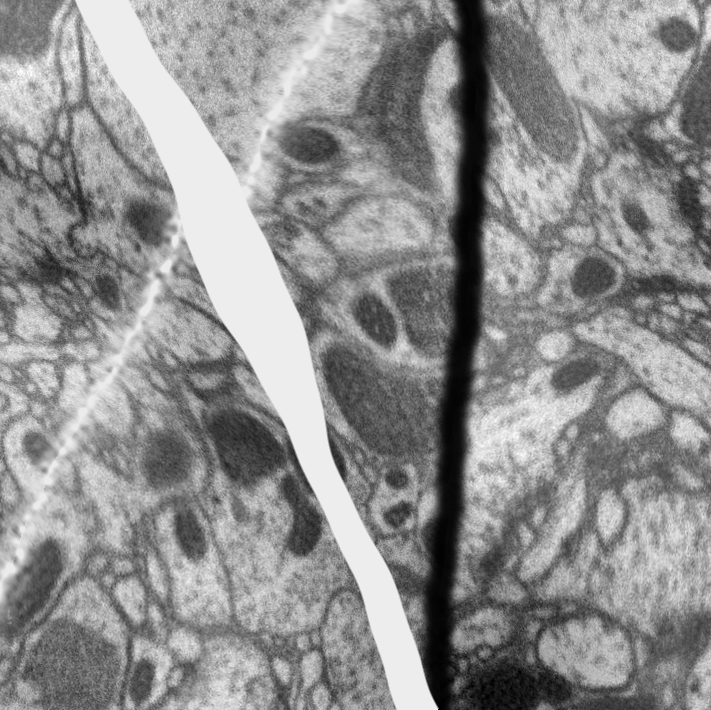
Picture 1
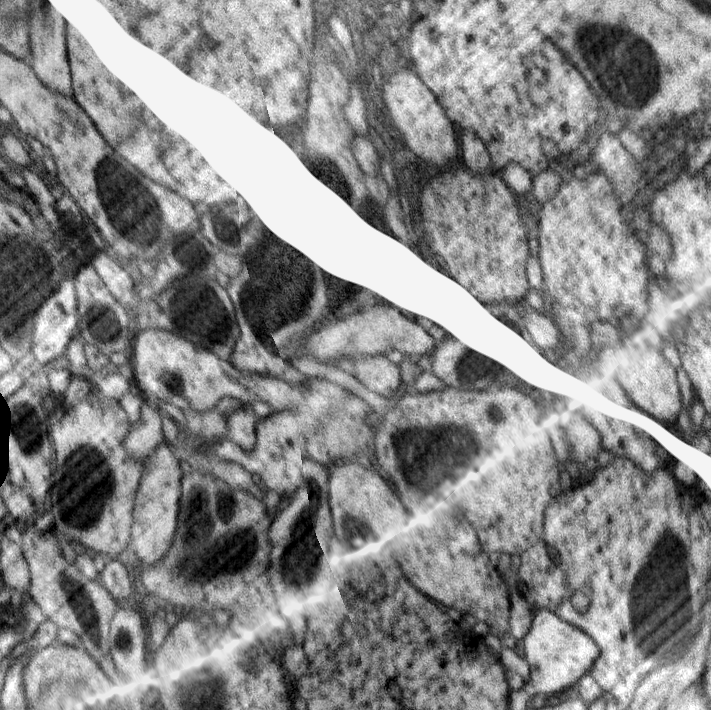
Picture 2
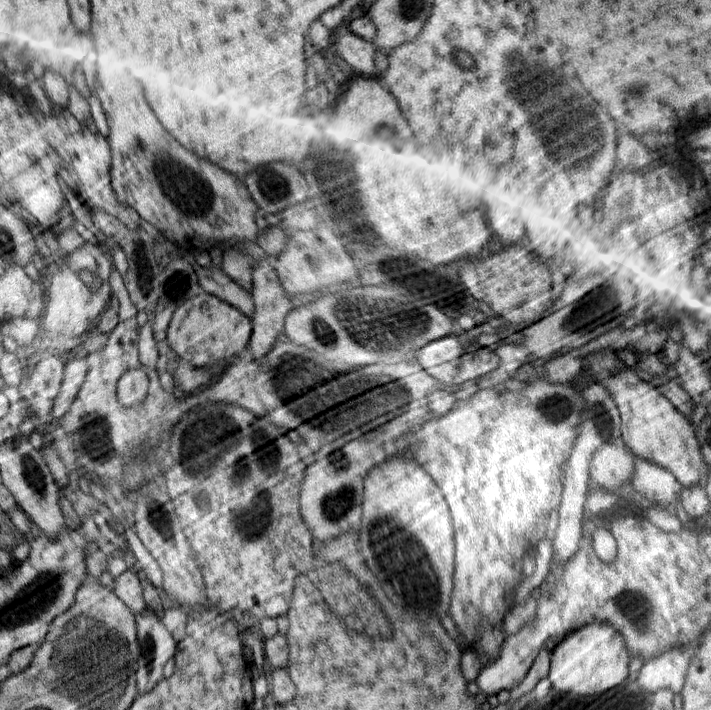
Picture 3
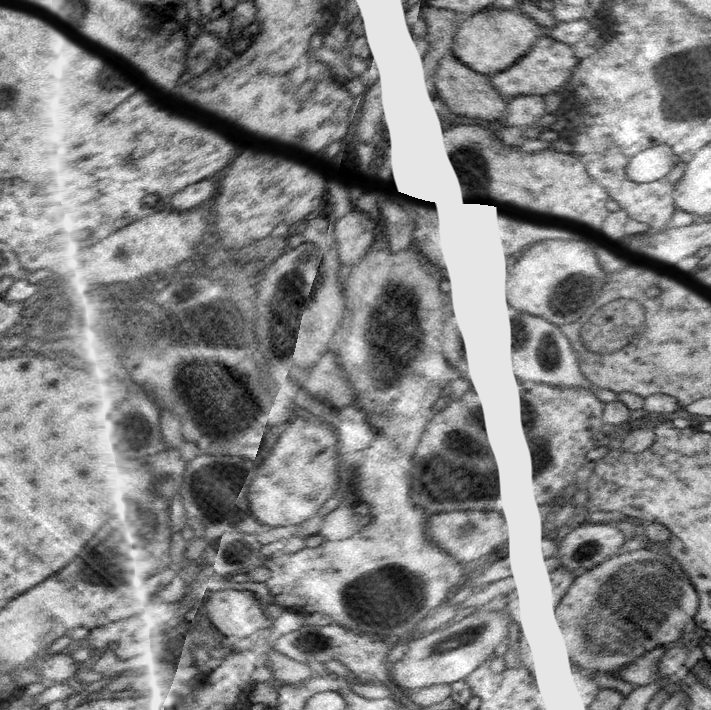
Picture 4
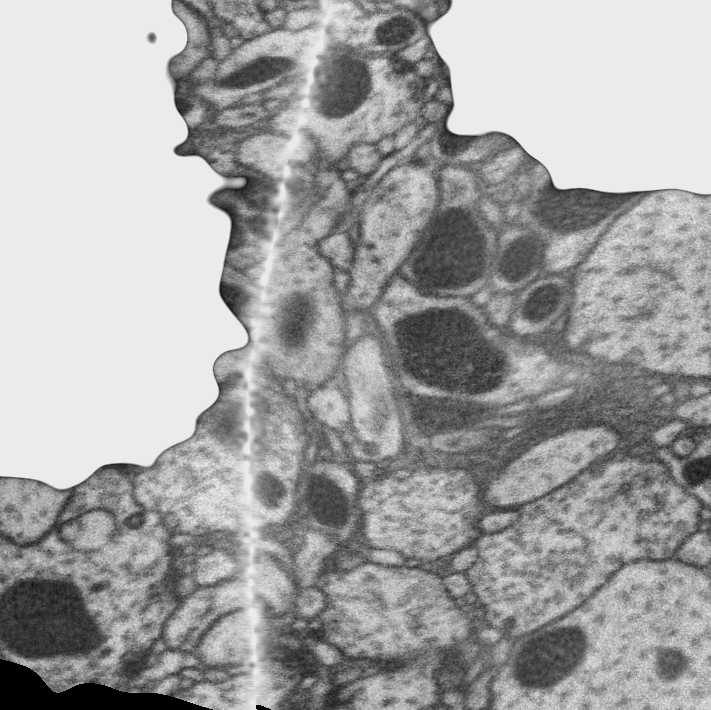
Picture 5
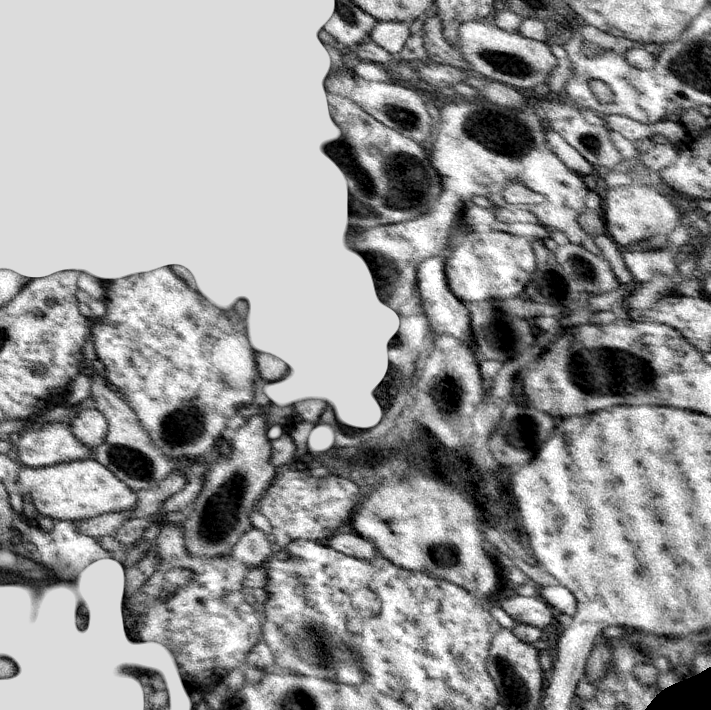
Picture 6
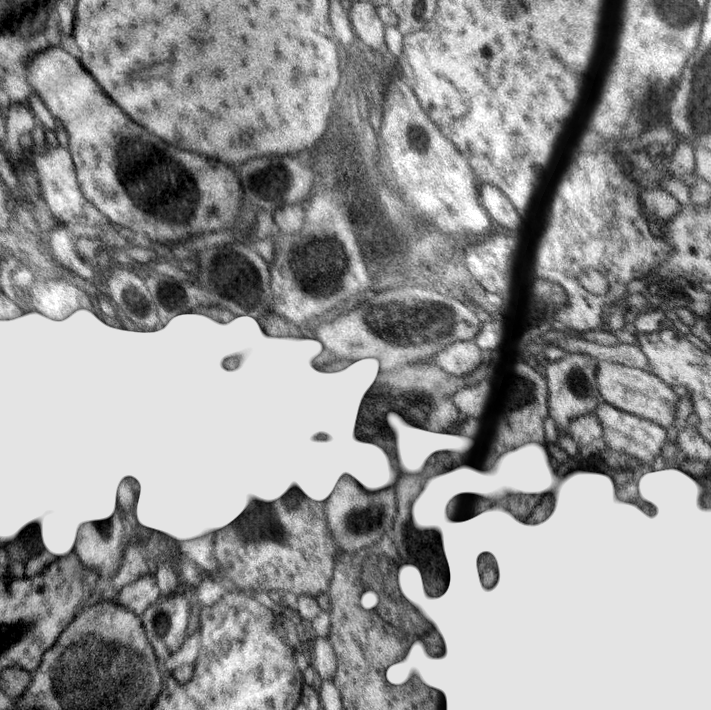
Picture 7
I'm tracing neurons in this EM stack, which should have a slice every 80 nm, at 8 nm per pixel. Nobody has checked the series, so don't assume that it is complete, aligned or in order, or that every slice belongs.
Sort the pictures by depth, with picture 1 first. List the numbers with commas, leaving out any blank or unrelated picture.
1, 3, 6, 7, 4, 5, 2

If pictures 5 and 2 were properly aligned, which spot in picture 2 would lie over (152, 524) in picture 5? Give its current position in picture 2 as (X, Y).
(560, 520)

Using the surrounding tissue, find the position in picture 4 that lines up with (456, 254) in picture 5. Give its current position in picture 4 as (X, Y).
(214, 494)

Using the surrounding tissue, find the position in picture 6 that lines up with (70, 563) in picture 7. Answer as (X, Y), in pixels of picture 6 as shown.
(480, 12)

